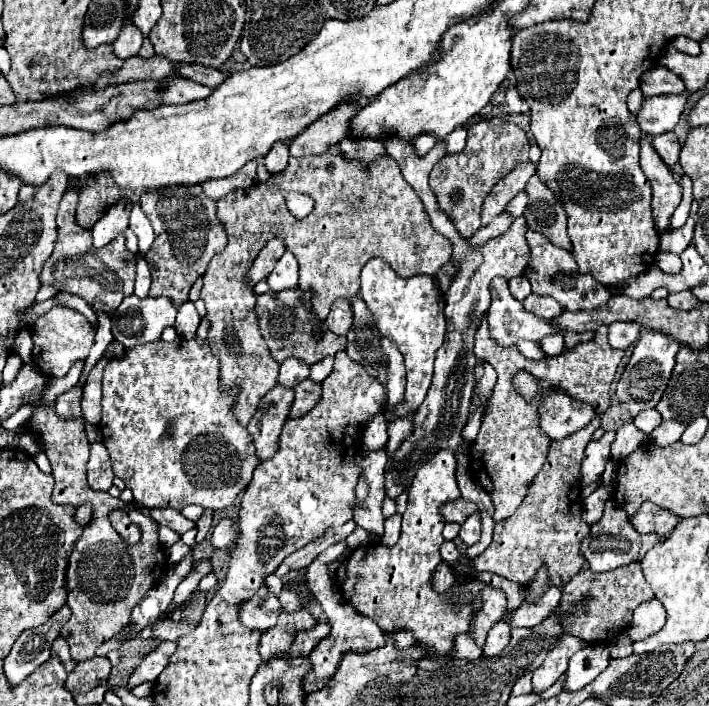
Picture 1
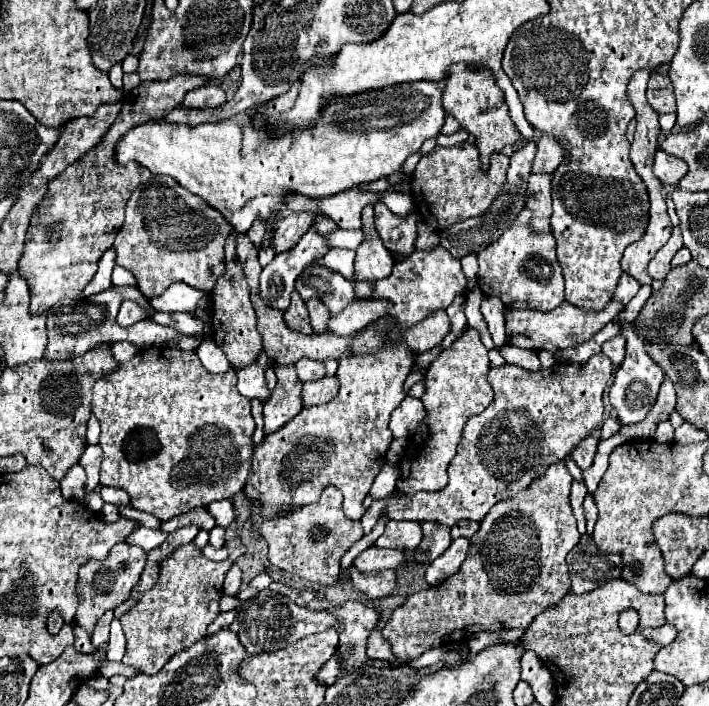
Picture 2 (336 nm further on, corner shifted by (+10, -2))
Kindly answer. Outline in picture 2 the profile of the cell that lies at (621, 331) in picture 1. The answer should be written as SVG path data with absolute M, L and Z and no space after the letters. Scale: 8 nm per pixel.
M616 335L614 339L606 341L602 345L602 353L614 363L614 365L620 365L622 359L624 359L624 353L626 353L626 339L622 335Z

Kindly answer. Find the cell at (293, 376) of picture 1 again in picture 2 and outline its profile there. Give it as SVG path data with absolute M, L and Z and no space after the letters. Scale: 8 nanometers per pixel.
M300 359L296 361L296 371L298 377L306 383L306 381L318 381L326 375L326 367L322 361L314 361L314 359Z

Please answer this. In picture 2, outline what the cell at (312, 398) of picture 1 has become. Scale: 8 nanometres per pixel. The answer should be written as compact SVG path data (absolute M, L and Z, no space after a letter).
M324 377L320 381L312 381L312 383L304 383L302 389L302 397L304 397L304 405L322 405L332 401L338 395L338 379L336 377Z

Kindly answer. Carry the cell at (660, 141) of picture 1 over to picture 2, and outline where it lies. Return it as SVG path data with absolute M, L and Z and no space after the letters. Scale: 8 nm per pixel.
M662 149L656 151L654 157L654 175L664 183L664 185L678 185L680 179L688 173L688 165L678 159L672 157L668 153L664 153Z

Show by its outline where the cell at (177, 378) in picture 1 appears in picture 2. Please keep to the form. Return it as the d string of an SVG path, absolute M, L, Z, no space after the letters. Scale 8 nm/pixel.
M150 347L150 349L142 349L138 353L138 357L130 359L126 363L120 363L120 367L114 373L98 379L92 391L92 413L96 415L96 419L100 421L100 427L102 427L100 447L104 451L104 459L102 459L102 469L100 469L100 485L112 485L112 487L120 487L120 489L128 491L130 501L132 501L130 505L134 509L152 513L160 521L168 521L180 513L188 513L190 509L206 507L212 501L232 499L236 493L240 493L244 489L244 483L246 483L246 477L250 471L250 463L252 463L252 453L254 453L254 445L252 445L250 437L252 437L256 425L250 415L250 401L244 395L240 395L236 389L236 371L234 369L230 369L222 375L212 375L202 367L196 353L186 353L186 351L178 351L178 349L170 349L170 347Z

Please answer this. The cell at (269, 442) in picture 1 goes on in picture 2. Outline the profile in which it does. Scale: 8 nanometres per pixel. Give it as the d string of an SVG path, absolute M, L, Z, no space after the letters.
M294 365L276 367L276 389L268 403L264 403L264 433L274 433L294 419L302 403L302 381L298 379Z

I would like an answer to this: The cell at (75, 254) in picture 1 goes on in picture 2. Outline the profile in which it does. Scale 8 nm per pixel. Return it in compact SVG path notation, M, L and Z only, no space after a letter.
M124 301L120 307L120 313L118 313L118 325L130 327L148 317L150 317L150 313L144 307L140 307L136 301Z

